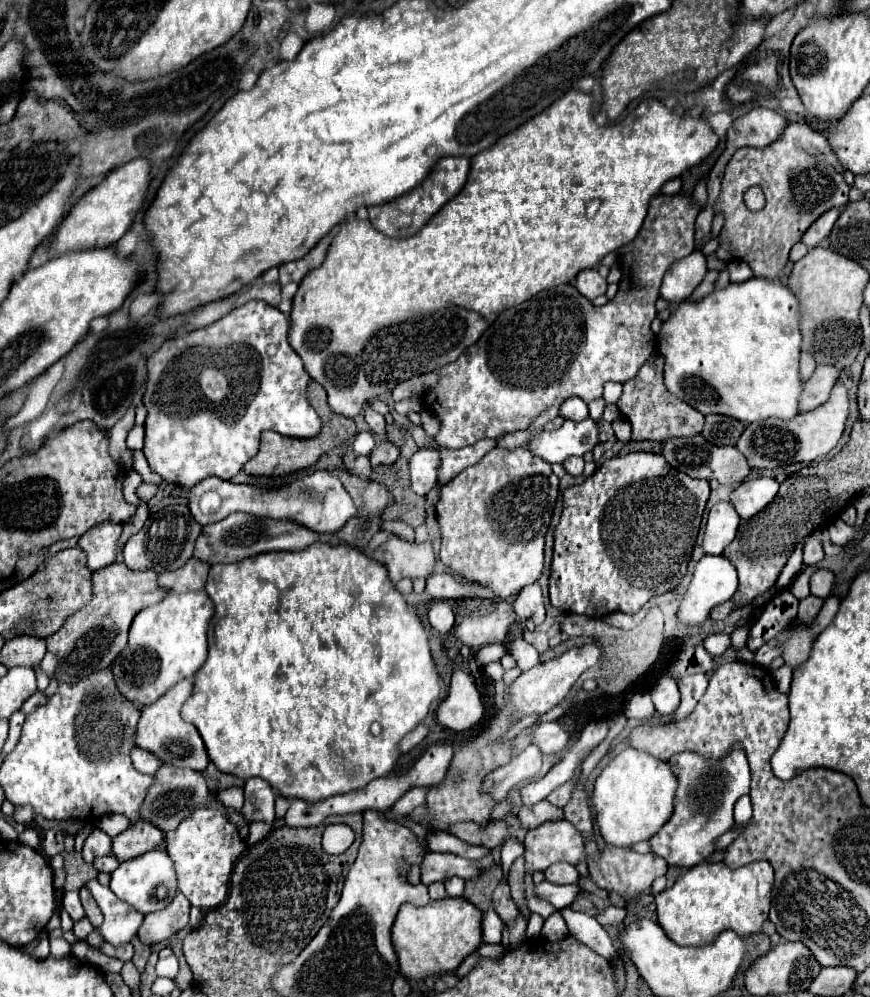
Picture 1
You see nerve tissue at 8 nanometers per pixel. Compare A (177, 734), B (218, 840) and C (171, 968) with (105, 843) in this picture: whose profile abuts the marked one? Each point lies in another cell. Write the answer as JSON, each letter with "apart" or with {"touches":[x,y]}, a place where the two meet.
{"A":"apart","B":"apart","C":"apart"}

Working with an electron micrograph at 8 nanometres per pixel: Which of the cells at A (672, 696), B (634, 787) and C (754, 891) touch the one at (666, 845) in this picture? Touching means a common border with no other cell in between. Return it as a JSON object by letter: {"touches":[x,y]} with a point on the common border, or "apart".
{"A":"apart","B":{"touches":[673,802]},"C":{"touches":[695,864]}}

